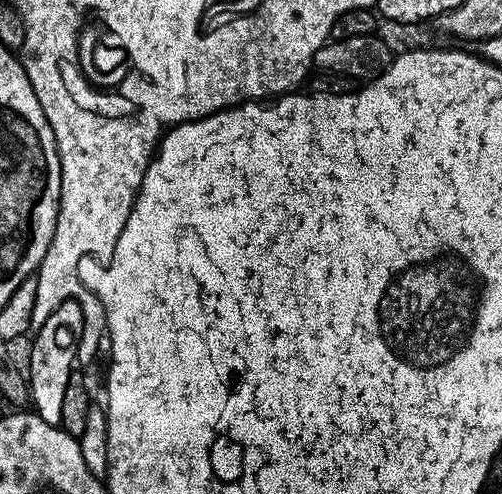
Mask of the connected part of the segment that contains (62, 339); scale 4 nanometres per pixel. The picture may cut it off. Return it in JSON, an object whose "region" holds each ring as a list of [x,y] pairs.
{"region":[[[74,298],[65,300],[61,305],[57,305],[57,309],[53,313],[49,313],[49,317],[45,321],[45,325],[41,325],[35,332],[35,340],[31,343],[31,373],[29,371],[29,386],[30,386],[30,406],[33,408],[35,414],[41,417],[41,421],[49,421],[49,425],[54,427],[59,426],[61,421],[61,404],[65,402],[65,385],[69,385],[71,376],[73,374],[73,368],[71,366],[76,366],[77,356],[79,353],[79,338],[83,332],[83,311],[79,307],[78,302]]]}

